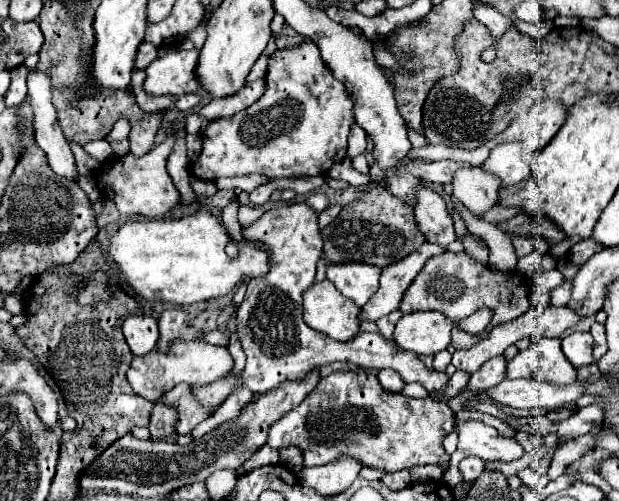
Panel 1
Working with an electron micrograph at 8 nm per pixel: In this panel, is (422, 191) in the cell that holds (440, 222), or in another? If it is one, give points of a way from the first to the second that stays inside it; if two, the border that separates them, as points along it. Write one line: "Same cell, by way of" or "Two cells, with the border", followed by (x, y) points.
Same cell, by way of (427, 207)

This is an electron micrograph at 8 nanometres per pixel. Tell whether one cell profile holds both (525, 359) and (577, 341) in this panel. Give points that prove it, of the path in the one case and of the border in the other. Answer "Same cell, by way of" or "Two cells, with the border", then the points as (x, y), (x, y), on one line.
Two cells, with the border (561, 340), (561, 347), (564, 351), (564, 354), (566, 355), (566, 358), (568, 358), (569, 363), (572, 363), (572, 366), (575, 366), (577, 369)

